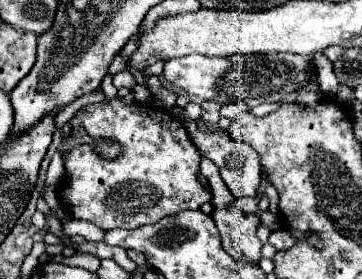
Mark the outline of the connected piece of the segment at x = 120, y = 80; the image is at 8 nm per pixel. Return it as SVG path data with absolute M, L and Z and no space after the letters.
M123 71L116 74L113 77L113 83L117 89L120 89L122 87L133 89L137 84L134 76L129 71Z

